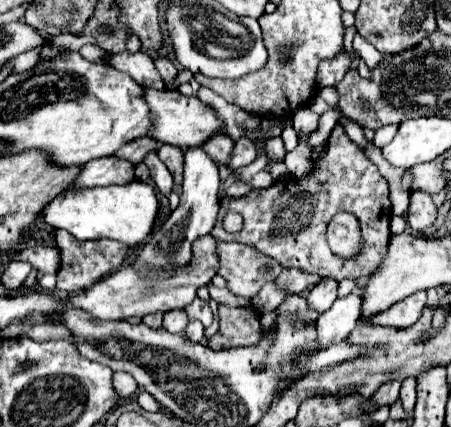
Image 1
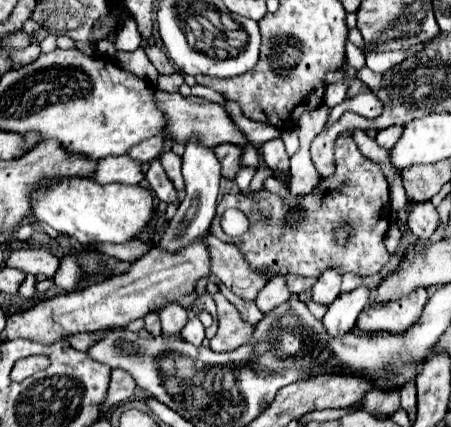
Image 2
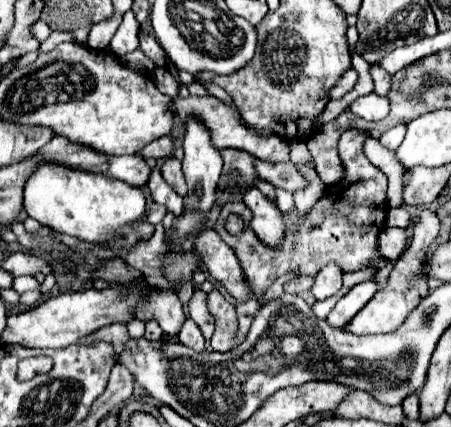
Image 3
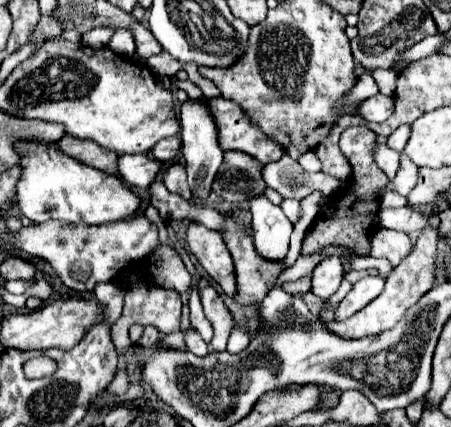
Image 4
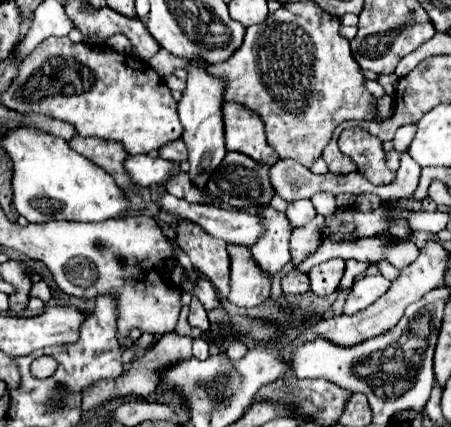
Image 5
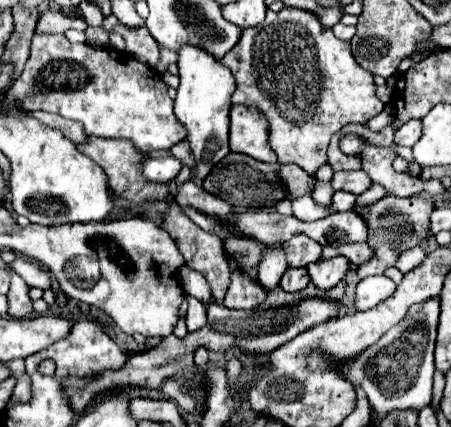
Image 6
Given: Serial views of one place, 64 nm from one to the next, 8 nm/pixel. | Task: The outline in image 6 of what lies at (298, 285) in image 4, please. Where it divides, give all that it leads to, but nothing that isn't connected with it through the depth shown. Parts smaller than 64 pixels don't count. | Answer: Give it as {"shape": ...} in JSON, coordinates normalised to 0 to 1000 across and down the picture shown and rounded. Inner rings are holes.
{"shape":[[[639,628],[621,656],[621,674],[634,684],[665,684],[683,670],[687,646],[678,628]]]}

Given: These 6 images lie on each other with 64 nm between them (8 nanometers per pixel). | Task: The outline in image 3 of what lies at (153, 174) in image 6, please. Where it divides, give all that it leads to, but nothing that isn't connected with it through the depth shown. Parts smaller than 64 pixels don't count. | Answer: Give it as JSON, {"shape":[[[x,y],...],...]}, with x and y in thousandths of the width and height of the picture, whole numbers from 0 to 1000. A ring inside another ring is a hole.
{"shape":[[[293,361],[293,365],[244,365],[239,370],[239,398],[231,403],[239,417],[271,422],[288,436],[319,436],[328,426],[333,393],[319,379],[319,370]]]}

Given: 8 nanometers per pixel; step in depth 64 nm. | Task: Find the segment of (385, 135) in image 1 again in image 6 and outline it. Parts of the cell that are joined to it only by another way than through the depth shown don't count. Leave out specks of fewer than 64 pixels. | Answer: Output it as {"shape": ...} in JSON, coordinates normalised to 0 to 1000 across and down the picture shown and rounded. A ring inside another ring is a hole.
{"shape":[[[909,281],[900,290],[891,290],[882,304],[878,304],[878,319],[874,319],[874,333],[882,342],[905,342],[914,347],[922,337],[922,328],[931,323],[931,309],[936,309],[936,295],[927,281]]]}

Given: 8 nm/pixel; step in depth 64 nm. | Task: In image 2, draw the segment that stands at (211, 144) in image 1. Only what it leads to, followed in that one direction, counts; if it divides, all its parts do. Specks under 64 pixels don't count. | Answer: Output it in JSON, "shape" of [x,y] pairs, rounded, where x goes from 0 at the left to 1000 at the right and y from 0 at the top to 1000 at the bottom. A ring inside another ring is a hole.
{"shape":[[[488,337],[479,347],[470,347],[479,356],[479,370],[492,384],[492,412],[501,417],[519,417],[523,403],[537,393],[532,384],[532,347],[519,337]]]}

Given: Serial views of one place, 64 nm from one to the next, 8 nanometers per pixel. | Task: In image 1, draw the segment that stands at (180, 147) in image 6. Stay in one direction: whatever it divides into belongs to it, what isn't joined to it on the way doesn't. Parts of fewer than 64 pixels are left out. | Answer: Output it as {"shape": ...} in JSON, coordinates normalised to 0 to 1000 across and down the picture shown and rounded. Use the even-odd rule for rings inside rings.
{"shape":[[[310,319],[284,337],[275,337],[275,347],[257,351],[257,370],[271,370],[271,375],[284,375],[293,384],[310,384],[319,375],[319,365],[337,351],[350,351],[355,337],[346,328],[337,328],[333,319]]]}

